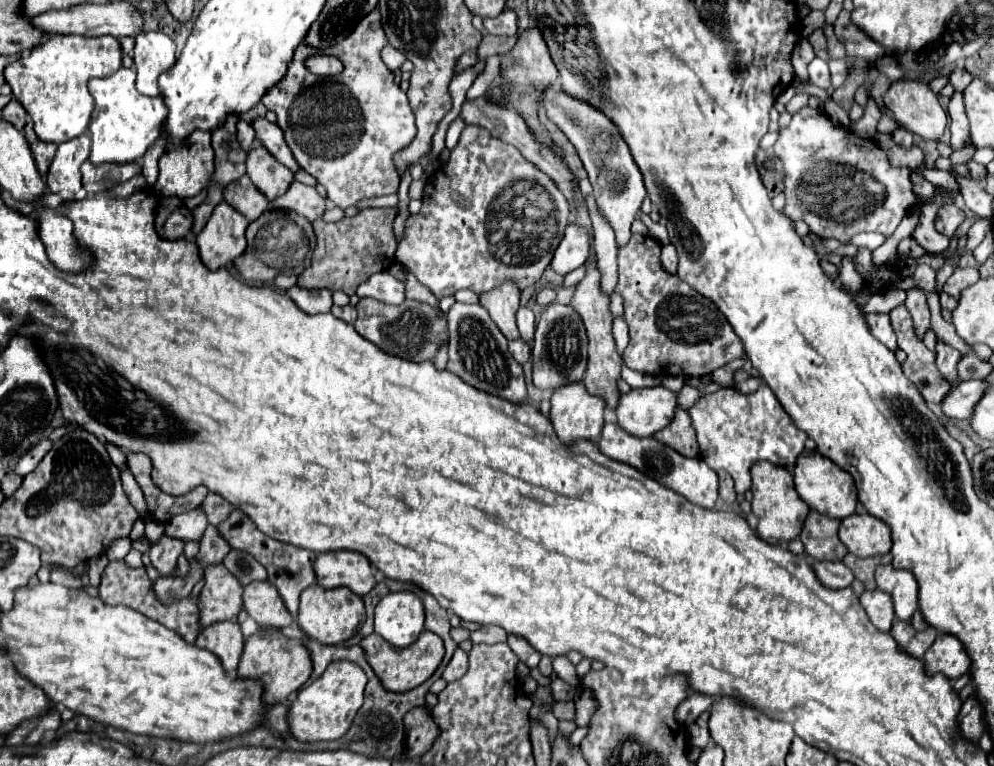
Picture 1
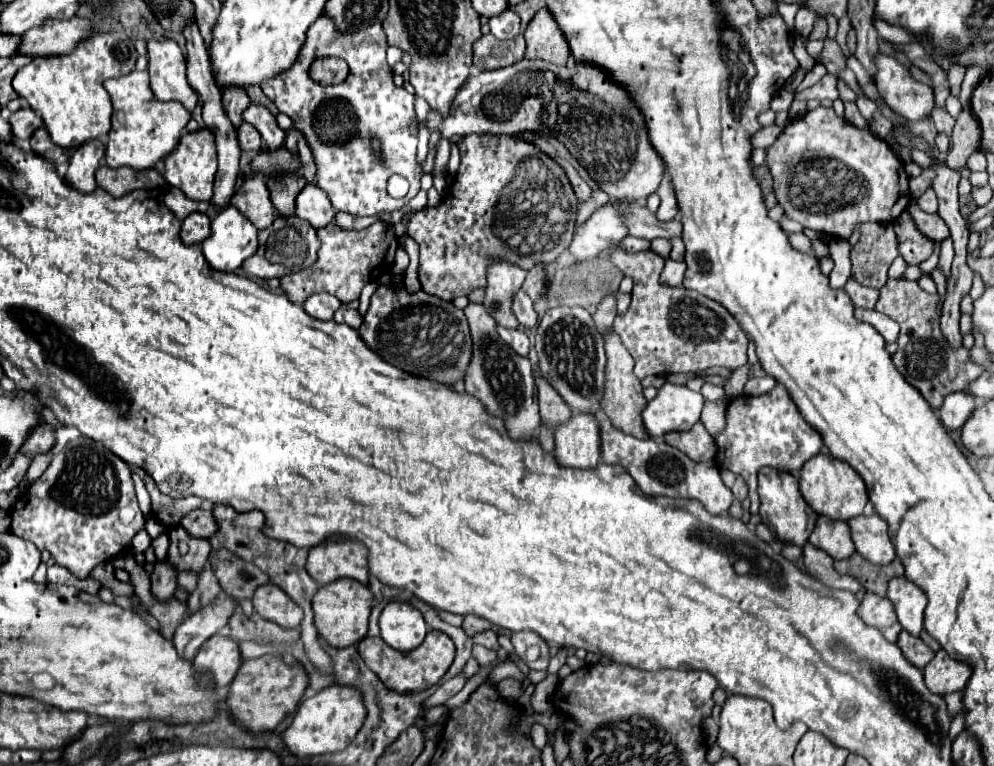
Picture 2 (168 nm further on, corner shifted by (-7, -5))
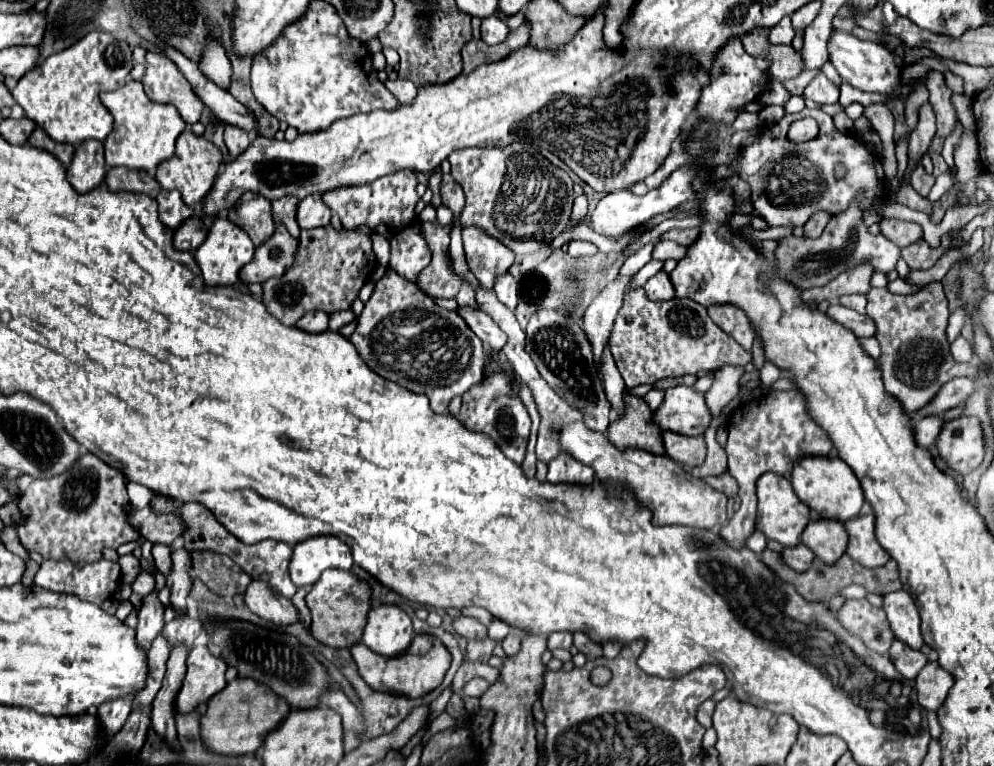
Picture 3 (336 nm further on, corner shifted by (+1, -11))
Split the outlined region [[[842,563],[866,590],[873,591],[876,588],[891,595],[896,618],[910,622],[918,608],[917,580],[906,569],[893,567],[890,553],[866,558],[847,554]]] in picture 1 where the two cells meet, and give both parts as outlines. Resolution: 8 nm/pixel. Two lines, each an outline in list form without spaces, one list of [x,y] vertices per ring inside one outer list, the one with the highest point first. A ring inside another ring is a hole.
[[[887,553],[883,556],[861,558],[856,555],[845,555],[842,563],[852,571],[854,577],[865,586],[864,588],[873,591],[876,588],[874,579],[875,568],[879,564],[892,564],[892,556]]]
[[[879,564],[875,568],[874,579],[876,581],[876,589],[891,595],[896,618],[903,622],[910,622],[918,608],[918,584],[915,576],[906,569],[893,567],[893,564]]]

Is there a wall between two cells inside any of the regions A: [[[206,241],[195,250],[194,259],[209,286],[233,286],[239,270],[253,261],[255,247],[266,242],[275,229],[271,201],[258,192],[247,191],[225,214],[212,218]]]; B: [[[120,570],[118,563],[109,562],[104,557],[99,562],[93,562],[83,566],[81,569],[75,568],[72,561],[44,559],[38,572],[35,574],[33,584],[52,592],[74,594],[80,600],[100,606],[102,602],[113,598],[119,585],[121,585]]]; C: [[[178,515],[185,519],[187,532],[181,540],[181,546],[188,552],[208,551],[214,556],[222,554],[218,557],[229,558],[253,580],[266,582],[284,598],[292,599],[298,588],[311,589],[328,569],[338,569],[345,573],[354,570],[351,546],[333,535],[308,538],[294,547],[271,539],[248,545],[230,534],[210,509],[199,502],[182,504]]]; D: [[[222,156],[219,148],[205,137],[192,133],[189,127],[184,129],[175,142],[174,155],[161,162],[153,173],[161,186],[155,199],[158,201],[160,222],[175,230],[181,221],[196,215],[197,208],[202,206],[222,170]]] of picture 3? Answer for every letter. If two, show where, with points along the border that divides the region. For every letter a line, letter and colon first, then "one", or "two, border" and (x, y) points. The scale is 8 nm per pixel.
A: two, border (225, 213), (229, 219), (245, 231), (255, 246)
B: one
C: two, border (293, 547), (288, 572), (291, 581), (297, 588)
D: two, border (161, 189), (176, 190), (184, 202), (196, 208)

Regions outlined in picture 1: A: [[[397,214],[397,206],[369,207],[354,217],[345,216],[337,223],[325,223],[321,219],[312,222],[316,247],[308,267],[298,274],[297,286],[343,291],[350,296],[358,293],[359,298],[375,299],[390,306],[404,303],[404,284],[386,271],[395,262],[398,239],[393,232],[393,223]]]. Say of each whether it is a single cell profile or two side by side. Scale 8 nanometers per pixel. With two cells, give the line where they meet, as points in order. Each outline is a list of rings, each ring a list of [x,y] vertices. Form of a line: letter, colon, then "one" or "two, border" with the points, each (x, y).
A: two, border (385, 270), (378, 270), (371, 274), (357, 288), (357, 292)

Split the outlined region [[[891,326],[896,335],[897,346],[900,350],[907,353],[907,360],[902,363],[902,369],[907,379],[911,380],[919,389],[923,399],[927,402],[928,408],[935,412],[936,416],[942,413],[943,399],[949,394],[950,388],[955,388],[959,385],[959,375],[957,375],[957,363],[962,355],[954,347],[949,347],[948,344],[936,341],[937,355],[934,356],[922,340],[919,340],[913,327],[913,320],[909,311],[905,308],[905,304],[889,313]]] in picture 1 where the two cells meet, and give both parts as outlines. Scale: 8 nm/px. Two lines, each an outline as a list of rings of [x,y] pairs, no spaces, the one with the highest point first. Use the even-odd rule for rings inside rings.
[[[905,304],[889,313],[891,326],[896,335],[897,346],[900,350],[907,353],[907,360],[902,363],[902,369],[907,379],[911,380],[919,389],[923,399],[927,402],[928,408],[935,412],[936,416],[942,413],[943,399],[949,394],[950,384],[942,375],[940,375],[936,366],[936,356],[919,340],[918,335],[915,333],[913,327],[913,320],[909,311],[905,308]]]
[[[936,341],[937,345],[937,355],[936,355],[936,366],[937,369],[944,377],[944,379],[949,382],[950,388],[955,388],[959,385],[959,375],[957,375],[957,363],[961,359],[962,355],[954,347],[949,347],[948,344]]]

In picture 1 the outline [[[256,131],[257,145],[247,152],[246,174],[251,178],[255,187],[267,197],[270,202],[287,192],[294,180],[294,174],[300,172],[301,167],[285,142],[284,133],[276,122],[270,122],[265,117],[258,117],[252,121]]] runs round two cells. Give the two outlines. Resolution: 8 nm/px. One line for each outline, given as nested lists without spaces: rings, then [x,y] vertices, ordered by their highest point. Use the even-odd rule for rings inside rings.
[[[258,117],[252,121],[252,127],[256,131],[258,143],[263,144],[273,154],[278,162],[287,167],[291,173],[298,174],[301,167],[285,142],[284,133],[276,122],[270,122],[265,117]]]
[[[260,143],[247,152],[246,174],[270,202],[284,195],[294,180],[294,173],[278,162]]]

